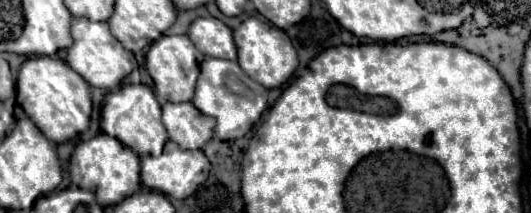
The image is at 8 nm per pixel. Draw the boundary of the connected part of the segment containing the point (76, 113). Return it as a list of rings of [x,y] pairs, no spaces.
[[[50,56],[33,57],[21,65],[17,77],[17,103],[53,143],[75,139],[89,127],[91,87],[79,73],[75,73],[67,63],[59,59],[51,59]]]

